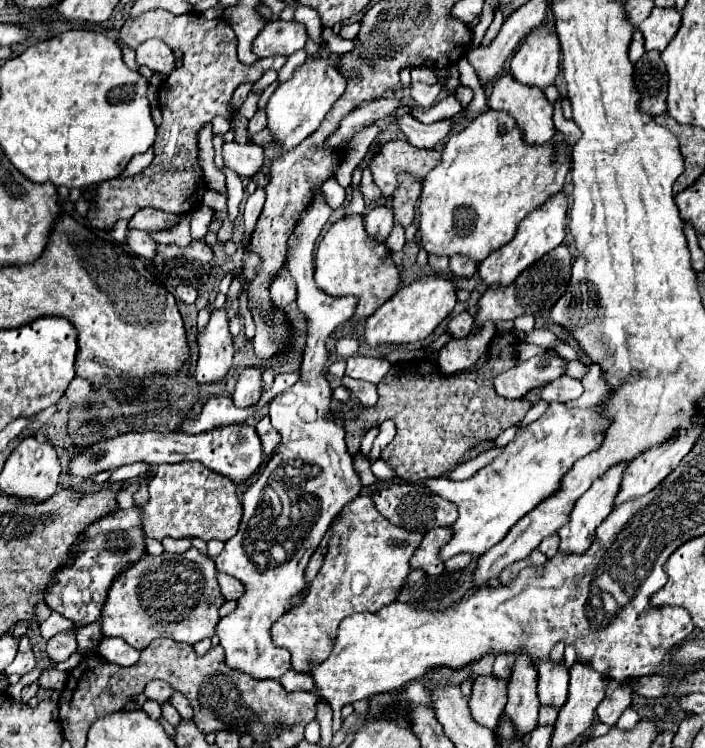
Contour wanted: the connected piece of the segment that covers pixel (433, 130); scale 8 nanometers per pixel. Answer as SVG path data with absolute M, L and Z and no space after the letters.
M408 113L408 115L398 117L398 127L404 131L406 141L410 145L414 145L414 147L436 147L440 141L444 141L450 135L454 121L444 119L444 121L436 121L436 123L426 125Z

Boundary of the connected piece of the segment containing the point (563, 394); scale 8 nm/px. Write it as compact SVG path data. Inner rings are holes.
M562 375L560 379L544 385L540 389L540 399L546 403L564 403L570 399L578 399L582 395L582 383L578 379L572 379L568 375Z

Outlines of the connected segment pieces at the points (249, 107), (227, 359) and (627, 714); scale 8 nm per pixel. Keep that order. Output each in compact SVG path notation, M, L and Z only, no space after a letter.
M252 93L252 95L248 95L248 97L246 97L246 101L242 103L242 107L238 109L238 111L240 111L240 113L246 117L246 119L252 119L252 117L254 117L258 97L260 97L260 95L254 95L254 93Z
M226 307L214 309L208 325L198 333L200 357L196 365L198 383L220 381L232 367L232 333L228 329Z
M628 707L628 709L622 713L622 717L616 721L616 727L622 729L622 731L630 731L630 729L636 727L638 721L640 721L640 715L636 713L636 709Z

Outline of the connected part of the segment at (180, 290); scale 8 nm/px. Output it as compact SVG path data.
M180 285L180 287L176 287L176 299L184 301L184 303L194 303L196 297L198 297L198 293L196 293L194 287L188 287L188 285Z

